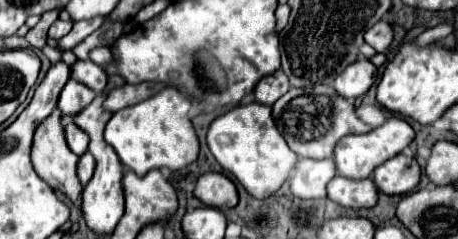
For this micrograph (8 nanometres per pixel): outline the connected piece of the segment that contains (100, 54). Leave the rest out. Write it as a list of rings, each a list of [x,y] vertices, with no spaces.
[[[95,47],[95,49],[91,49],[89,59],[91,59],[93,63],[97,63],[97,65],[103,67],[103,65],[111,59],[111,51],[109,51],[109,47]]]

